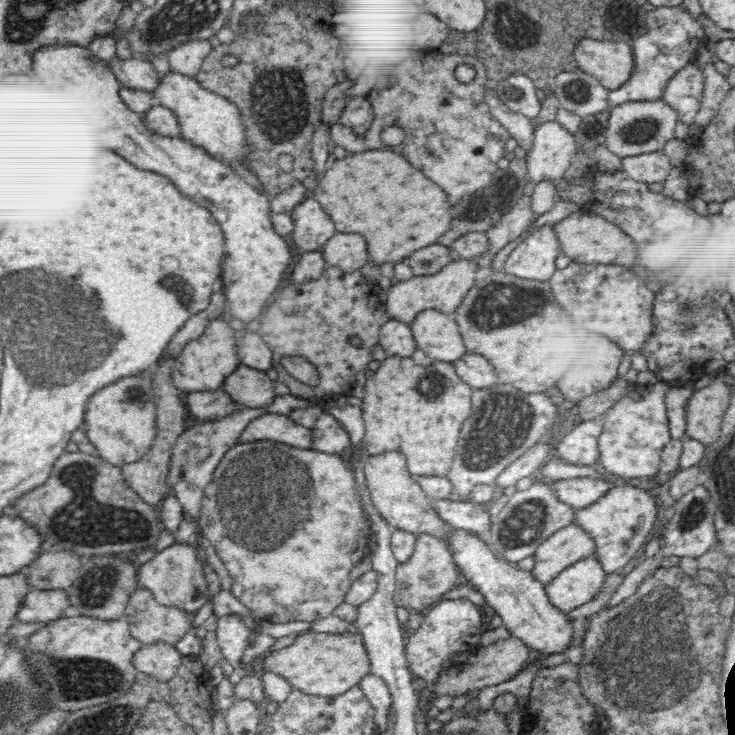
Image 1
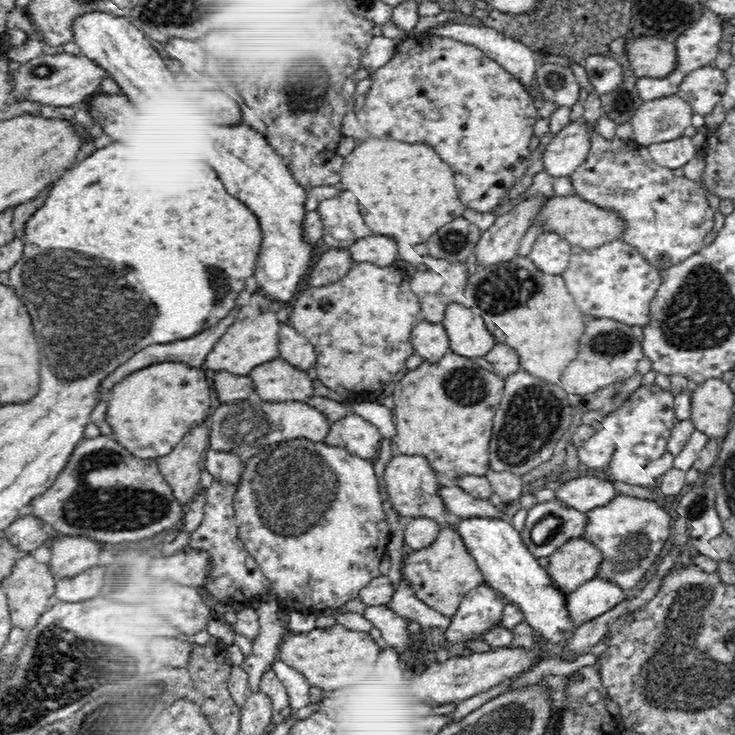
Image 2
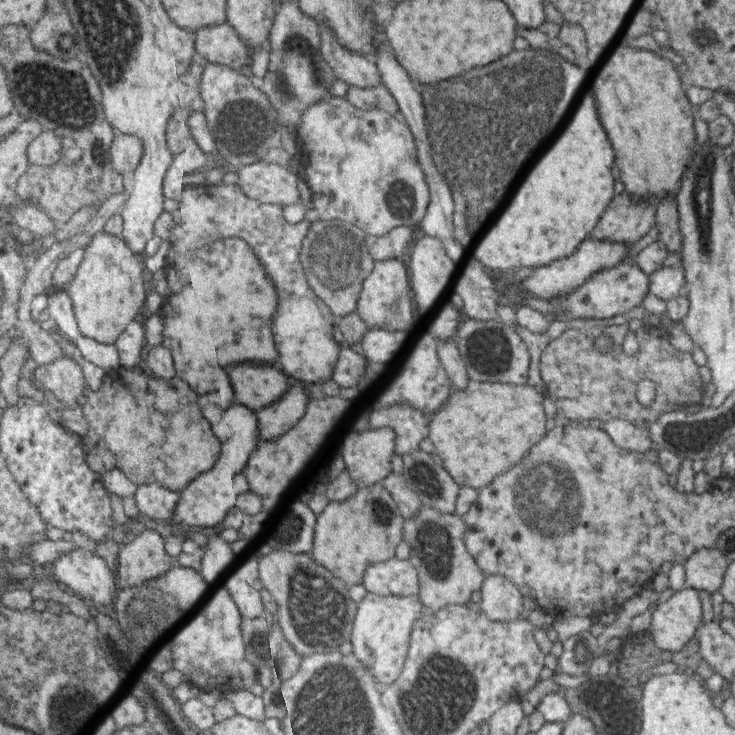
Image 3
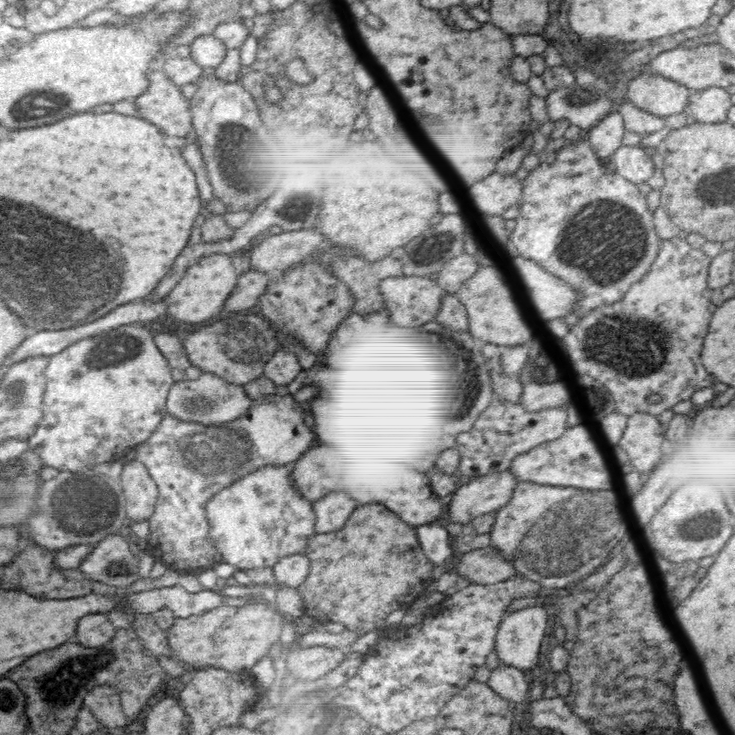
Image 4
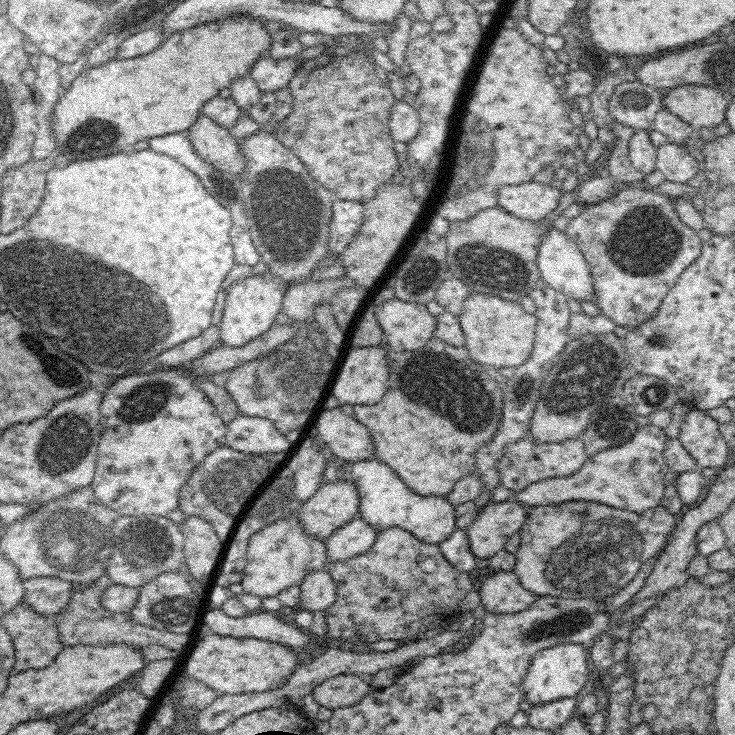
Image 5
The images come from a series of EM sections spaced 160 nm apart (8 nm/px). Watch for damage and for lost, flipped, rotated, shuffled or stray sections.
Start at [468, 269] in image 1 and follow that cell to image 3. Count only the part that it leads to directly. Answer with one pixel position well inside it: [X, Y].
[410, 425]

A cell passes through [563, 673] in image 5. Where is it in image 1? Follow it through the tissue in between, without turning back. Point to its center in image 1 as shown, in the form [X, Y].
[579, 584]

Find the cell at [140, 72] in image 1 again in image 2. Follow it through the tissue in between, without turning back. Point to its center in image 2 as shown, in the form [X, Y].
[190, 55]

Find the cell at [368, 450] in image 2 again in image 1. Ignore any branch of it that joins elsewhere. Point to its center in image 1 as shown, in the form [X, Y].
[328, 436]

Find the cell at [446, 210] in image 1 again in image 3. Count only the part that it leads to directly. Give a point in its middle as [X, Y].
[489, 426]

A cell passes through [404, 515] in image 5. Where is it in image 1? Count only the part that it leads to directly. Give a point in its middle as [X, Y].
[524, 605]

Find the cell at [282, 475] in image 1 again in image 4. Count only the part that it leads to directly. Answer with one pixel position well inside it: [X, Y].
[257, 521]

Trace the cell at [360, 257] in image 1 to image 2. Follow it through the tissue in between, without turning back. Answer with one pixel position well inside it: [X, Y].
[378, 250]

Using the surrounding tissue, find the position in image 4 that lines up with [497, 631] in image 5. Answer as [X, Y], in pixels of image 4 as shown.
[458, 614]

